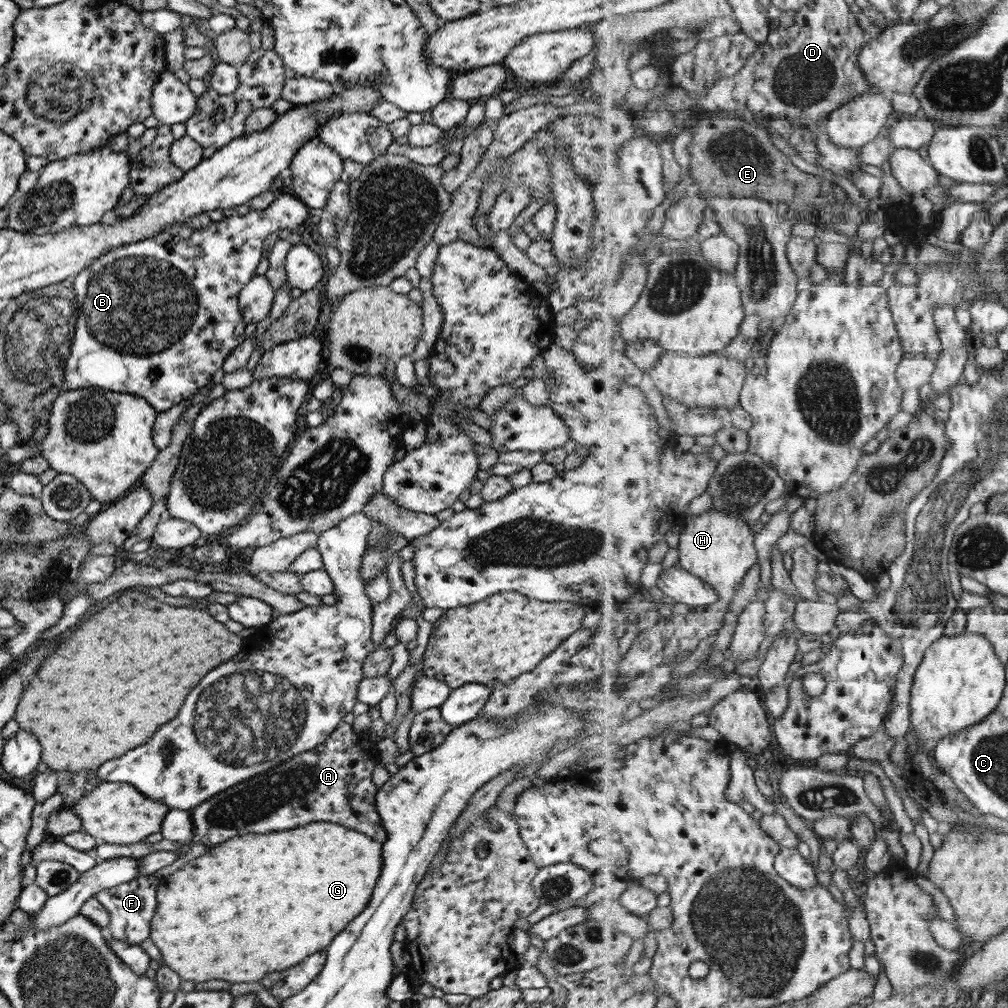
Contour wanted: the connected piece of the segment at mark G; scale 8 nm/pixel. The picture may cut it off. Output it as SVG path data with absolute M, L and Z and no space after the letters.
M311 822L305 824L303 828L293 828L285 832L269 832L269 834L247 833L235 836L227 842L222 842L209 848L205 852L207 866L201 862L201 858L191 860L191 864L183 863L180 868L175 868L174 872L167 875L166 879L158 879L157 904L151 917L149 926L149 940L153 942L155 948L161 955L164 966L177 973L180 979L193 978L189 982L205 982L205 978L219 978L229 984L235 982L255 982L260 981L269 972L281 972L287 968L295 966L301 962L305 956L323 950L331 938L345 928L349 920L353 920L369 902L369 894L375 886L379 871L382 867L381 847L382 843L373 840L370 836L365 836L355 829L345 828L342 825L329 822Z

